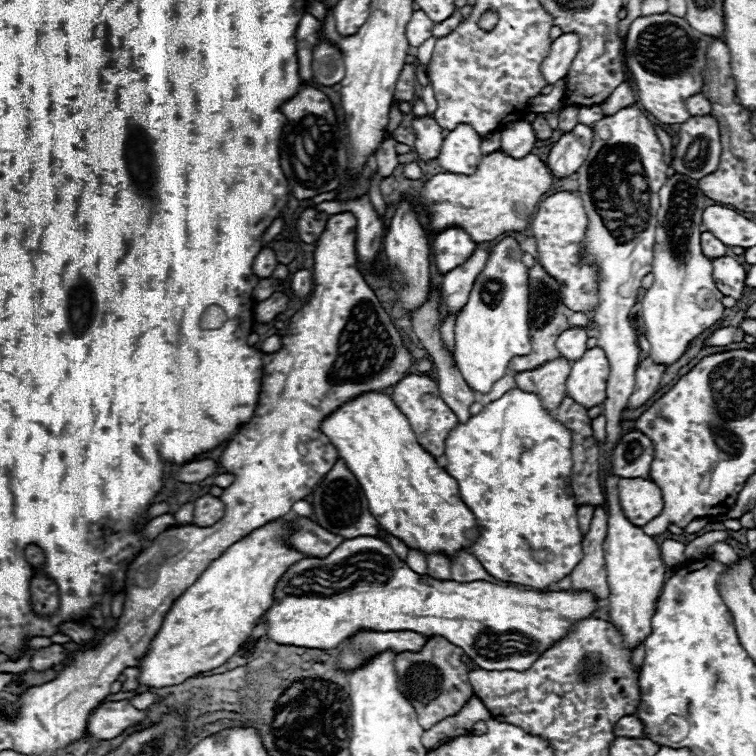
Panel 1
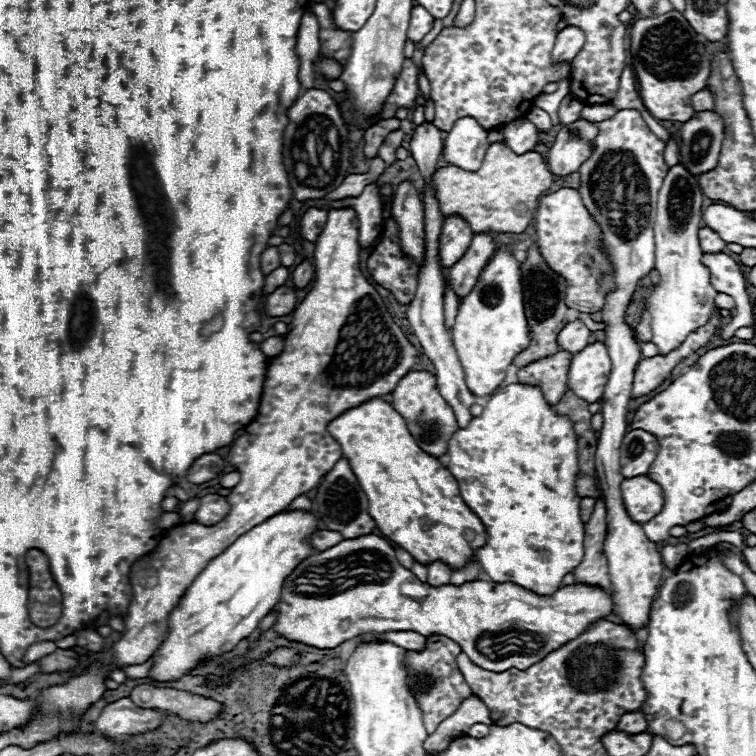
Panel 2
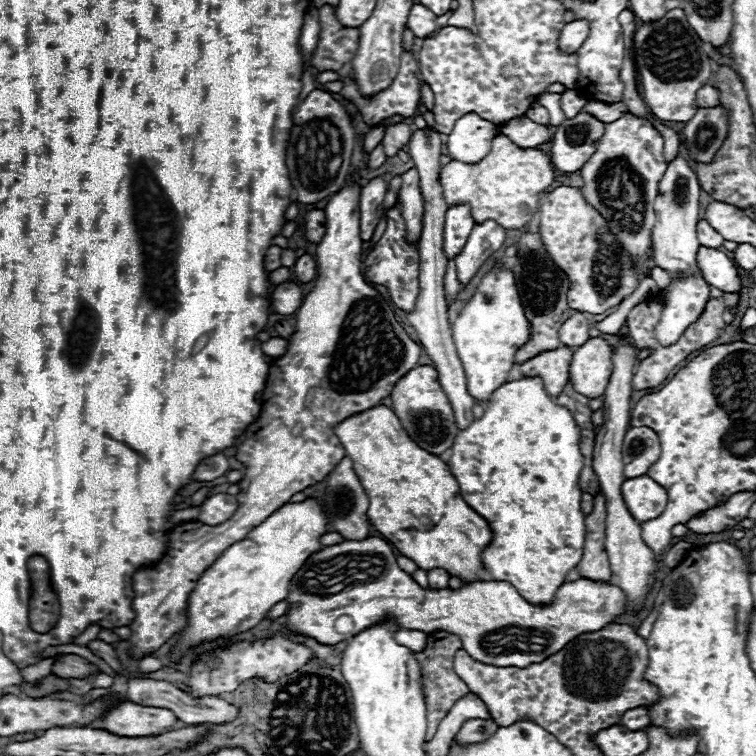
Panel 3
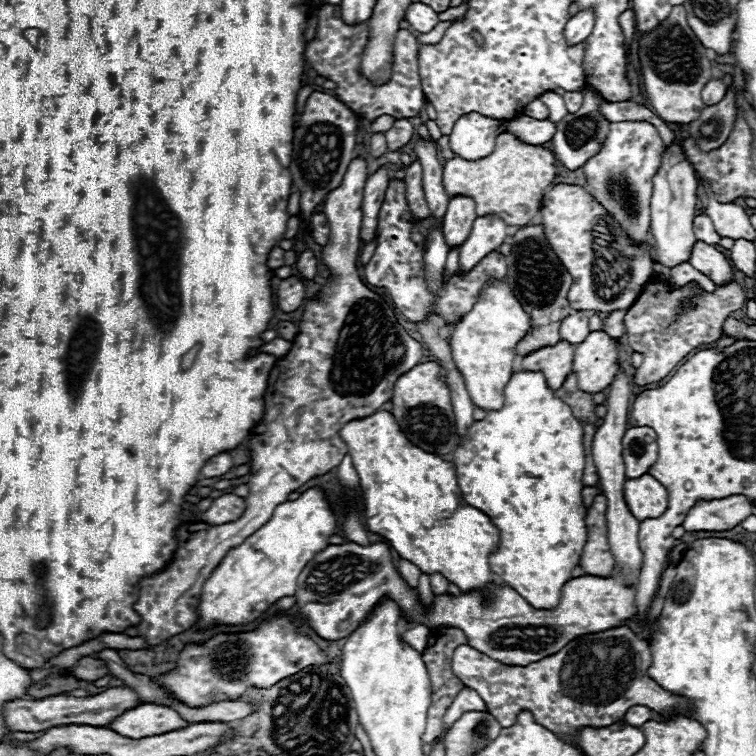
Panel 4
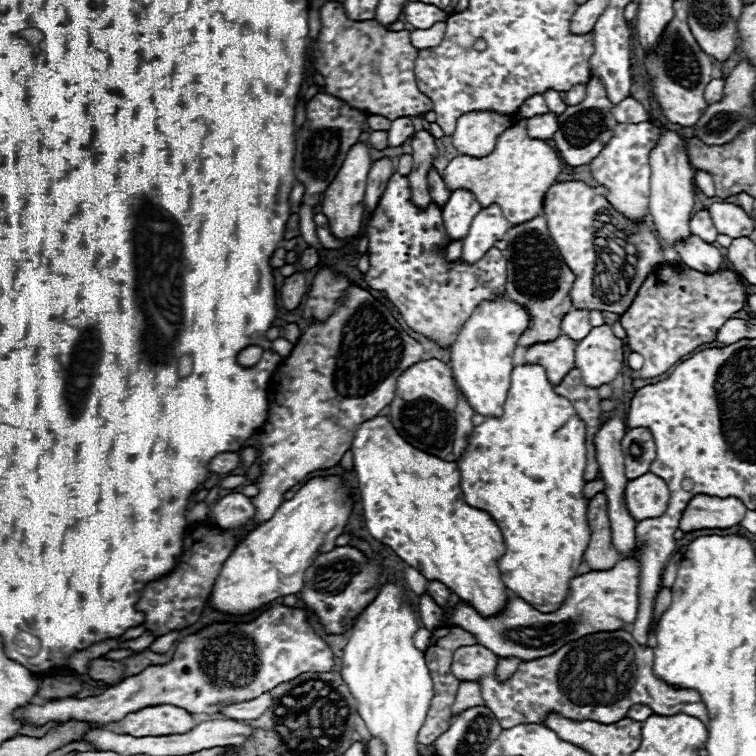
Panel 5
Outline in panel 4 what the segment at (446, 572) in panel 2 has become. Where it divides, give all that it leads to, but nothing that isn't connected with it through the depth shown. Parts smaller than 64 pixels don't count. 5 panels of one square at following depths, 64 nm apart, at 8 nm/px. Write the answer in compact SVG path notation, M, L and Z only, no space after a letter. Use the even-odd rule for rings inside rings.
M432 574L430 576L430 586L432 586L434 596L440 596L440 594L448 592L448 580L442 574Z

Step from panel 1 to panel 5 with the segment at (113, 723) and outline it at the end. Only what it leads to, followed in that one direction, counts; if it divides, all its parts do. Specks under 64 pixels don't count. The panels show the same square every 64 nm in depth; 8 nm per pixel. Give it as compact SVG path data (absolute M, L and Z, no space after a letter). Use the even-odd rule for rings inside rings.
M172 704L146 706L138 712L130 712L120 720L120 730L130 736L170 736L182 734L198 722L190 712Z

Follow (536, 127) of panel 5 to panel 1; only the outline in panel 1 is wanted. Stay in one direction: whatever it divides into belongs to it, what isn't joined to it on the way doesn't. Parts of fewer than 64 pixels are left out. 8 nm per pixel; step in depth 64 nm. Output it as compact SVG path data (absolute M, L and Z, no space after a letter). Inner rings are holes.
M516 120L516 122L502 126L500 134L502 134L500 148L514 158L522 158L530 154L536 144L536 132L532 124L526 120Z

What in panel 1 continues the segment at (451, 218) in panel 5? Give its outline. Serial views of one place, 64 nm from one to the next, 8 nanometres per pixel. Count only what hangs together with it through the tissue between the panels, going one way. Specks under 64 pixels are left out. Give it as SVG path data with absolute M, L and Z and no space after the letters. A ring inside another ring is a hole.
M450 226L442 230L432 240L432 260L436 270L440 274L446 274L458 264L466 262L468 256L474 252L474 246L474 240L460 226Z

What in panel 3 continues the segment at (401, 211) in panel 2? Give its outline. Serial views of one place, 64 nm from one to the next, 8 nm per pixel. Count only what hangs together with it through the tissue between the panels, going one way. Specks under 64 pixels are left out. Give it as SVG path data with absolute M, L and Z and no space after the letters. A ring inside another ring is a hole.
M410 168L402 176L400 186L400 202L402 202L402 216L408 228L408 240L418 240L422 232L424 220L424 198L420 192L420 176L416 168Z

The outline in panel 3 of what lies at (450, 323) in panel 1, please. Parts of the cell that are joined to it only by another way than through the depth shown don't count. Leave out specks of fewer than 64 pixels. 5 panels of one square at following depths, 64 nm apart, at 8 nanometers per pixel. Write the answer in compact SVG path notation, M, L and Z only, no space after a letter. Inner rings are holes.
M448 260L446 276L444 276L444 290L446 290L446 298L448 300L454 300L458 296L458 292L462 290L460 282L458 282L458 276L456 276L456 264L454 264L454 260Z

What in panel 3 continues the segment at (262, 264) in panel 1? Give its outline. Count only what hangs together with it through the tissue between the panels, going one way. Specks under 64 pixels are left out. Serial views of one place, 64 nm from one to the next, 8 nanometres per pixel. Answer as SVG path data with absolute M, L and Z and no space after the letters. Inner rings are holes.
M270 246L268 248L266 258L264 258L264 266L266 266L268 272L272 272L272 270L276 270L276 268L282 266L280 264L280 254L282 254L282 248L278 248L278 246Z

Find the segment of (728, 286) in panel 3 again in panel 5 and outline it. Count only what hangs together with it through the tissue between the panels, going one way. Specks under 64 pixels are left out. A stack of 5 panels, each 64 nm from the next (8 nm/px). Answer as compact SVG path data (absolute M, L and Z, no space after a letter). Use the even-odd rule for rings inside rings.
M694 234L674 244L674 250L678 252L680 262L698 272L714 272L724 264L720 250L714 244L706 244L702 238Z

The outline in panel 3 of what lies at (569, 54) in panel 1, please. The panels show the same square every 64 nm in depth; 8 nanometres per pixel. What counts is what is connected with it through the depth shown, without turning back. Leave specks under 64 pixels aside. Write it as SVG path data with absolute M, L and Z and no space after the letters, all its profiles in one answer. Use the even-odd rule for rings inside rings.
M572 20L572 22L564 24L564 28L560 32L560 48L568 54L576 52L584 44L588 30L590 30L588 20Z

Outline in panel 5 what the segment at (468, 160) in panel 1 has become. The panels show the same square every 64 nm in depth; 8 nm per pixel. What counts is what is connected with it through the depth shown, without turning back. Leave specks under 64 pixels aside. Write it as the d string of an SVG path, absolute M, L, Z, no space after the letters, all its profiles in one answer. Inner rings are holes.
M468 112L458 118L452 134L452 144L460 154L466 156L488 156L498 136L512 124L510 114L498 112Z

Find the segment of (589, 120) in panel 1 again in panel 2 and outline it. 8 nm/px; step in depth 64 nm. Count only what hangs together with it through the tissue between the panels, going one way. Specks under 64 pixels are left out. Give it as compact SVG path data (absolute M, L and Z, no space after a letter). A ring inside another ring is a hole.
M588 104L582 108L580 116L590 120L590 122L602 122L602 120L608 120L616 114L618 110L612 106L612 104Z

